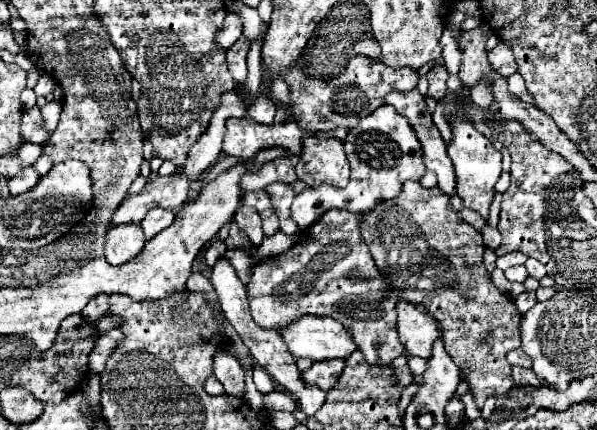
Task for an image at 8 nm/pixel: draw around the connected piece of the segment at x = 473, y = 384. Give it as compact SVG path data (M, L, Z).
M409 181L405 183L397 199L381 203L381 207L365 213L365 223L361 223L361 235L381 275L385 275L385 281L399 291L401 299L425 307L439 321L439 327L443 329L445 351L459 367L461 379L469 383L471 393L477 399L477 407L483 409L485 399L491 395L497 397L507 393L515 383L511 377L511 365L507 363L505 355L511 349L521 347L521 313L517 311L513 299L501 293L491 283L489 273L483 265L485 247L481 233L457 219L457 213L449 207L449 195L445 195L439 187L425 189L417 181Z

